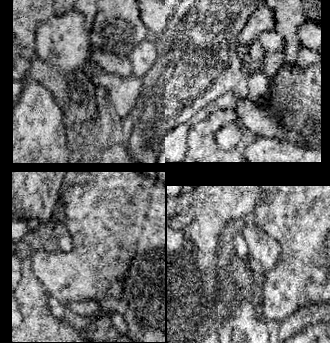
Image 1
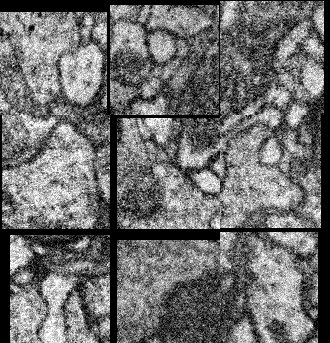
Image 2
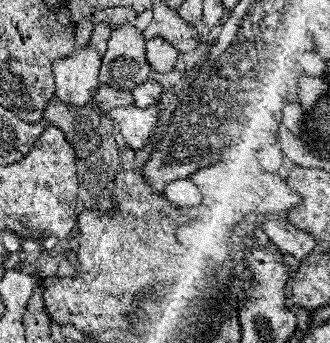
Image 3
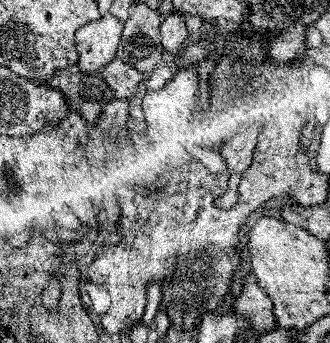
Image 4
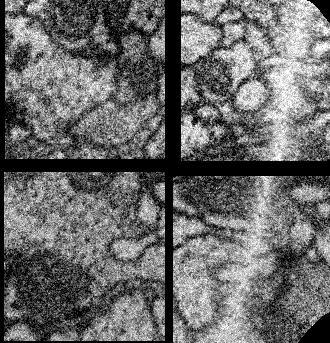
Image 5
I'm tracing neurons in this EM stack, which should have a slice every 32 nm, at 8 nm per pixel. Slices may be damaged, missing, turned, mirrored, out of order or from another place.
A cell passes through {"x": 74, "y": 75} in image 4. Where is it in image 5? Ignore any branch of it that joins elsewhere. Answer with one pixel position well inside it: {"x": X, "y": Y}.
{"x": 137, "y": 73}

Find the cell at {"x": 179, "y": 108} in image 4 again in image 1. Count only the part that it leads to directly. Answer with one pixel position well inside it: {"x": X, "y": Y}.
{"x": 125, "y": 91}

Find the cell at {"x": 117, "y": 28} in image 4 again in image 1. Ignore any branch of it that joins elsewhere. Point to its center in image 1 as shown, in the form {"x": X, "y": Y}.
{"x": 61, "y": 40}

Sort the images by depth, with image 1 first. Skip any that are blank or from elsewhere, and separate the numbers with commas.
1, 3, 2, 5, 4

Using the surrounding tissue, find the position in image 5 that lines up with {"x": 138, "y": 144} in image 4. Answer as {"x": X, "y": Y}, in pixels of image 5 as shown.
{"x": 131, "y": 140}

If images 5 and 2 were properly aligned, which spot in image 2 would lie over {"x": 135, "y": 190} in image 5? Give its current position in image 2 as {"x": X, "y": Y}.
{"x": 181, "y": 175}

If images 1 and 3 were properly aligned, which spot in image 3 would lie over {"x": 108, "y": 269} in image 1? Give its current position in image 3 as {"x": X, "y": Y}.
{"x": 113, "y": 301}

